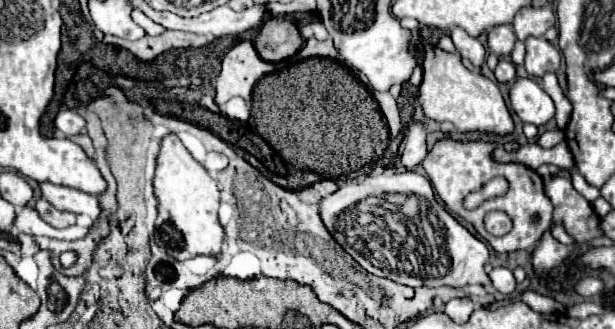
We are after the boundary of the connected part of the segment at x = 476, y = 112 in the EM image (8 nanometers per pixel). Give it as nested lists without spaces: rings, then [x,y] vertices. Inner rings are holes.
[[[422,45],[422,83],[418,87],[418,105],[424,117],[438,123],[450,121],[458,131],[486,131],[496,135],[506,135],[514,129],[514,121],[508,113],[508,107],[502,99],[502,93],[494,81],[482,73],[468,71],[458,53],[448,53],[436,45]]]

